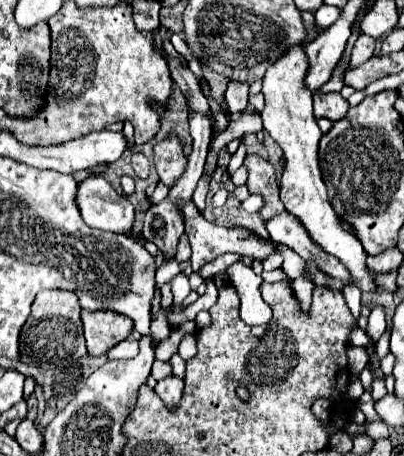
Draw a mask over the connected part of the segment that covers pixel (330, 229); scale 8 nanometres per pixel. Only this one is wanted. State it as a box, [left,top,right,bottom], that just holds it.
[261,45,375,291]

